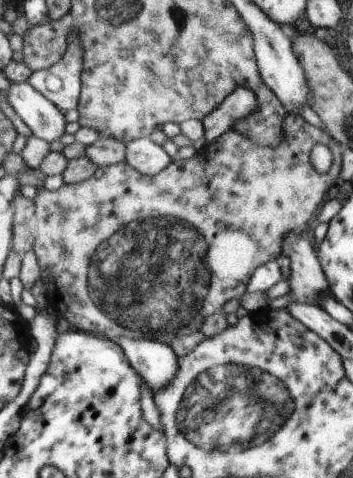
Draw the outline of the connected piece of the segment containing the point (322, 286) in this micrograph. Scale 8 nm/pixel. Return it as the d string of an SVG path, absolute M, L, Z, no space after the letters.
M288 232L281 243L281 254L290 260L287 277L288 291L276 299L271 299L270 310L286 308L290 302L317 305L317 300L323 295L330 295L329 282L321 268L321 262L316 259L314 247L308 239Z

